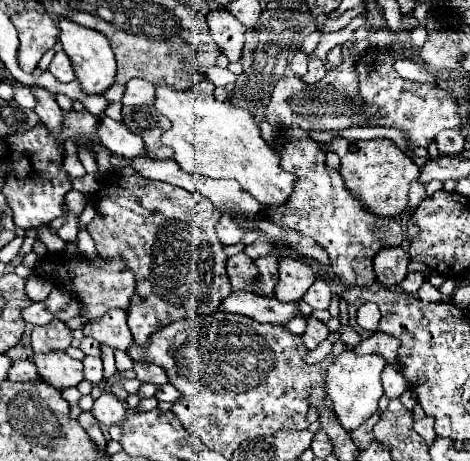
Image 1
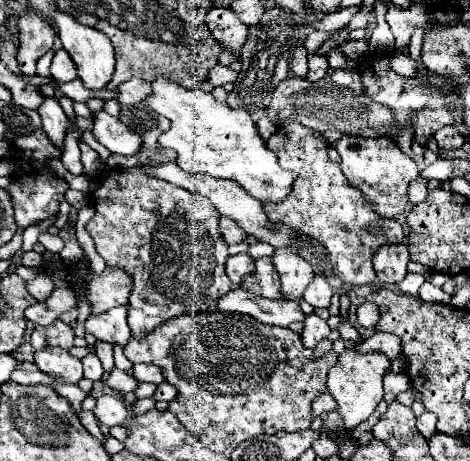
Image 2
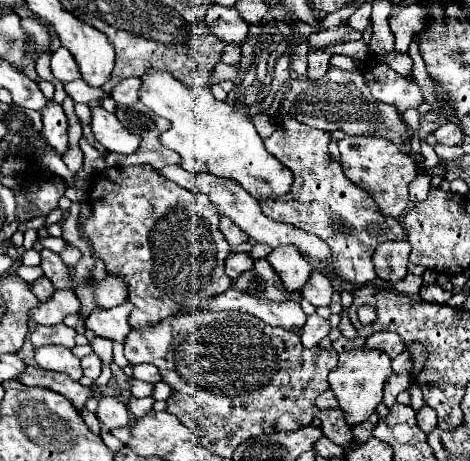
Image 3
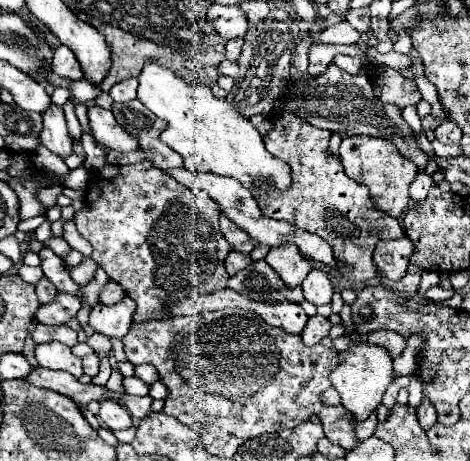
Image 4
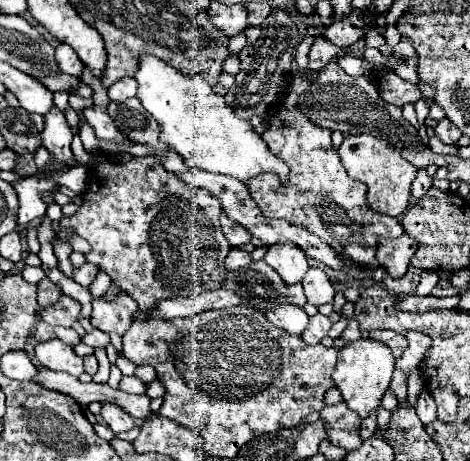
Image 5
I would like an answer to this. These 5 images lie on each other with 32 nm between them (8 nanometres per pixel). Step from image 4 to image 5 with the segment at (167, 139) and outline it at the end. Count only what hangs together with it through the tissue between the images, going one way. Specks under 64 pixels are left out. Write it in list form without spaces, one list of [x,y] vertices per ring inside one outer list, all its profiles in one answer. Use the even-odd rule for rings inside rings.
[[[144,54],[140,56],[134,80],[138,82],[136,98],[162,128],[160,140],[184,156],[192,170],[228,174],[242,182],[258,176],[260,172],[274,172],[280,176],[282,184],[286,184],[286,164],[268,150],[250,122],[240,120],[202,76],[184,76],[168,62],[152,54]]]

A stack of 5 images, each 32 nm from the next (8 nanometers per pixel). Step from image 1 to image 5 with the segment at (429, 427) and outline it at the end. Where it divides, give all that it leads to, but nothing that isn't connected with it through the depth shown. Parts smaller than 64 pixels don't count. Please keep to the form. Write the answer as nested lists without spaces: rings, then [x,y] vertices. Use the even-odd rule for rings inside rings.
[[[420,392],[414,408],[416,408],[416,414],[422,420],[422,424],[430,424],[436,418],[436,404],[432,402],[432,396],[428,396],[428,392]]]

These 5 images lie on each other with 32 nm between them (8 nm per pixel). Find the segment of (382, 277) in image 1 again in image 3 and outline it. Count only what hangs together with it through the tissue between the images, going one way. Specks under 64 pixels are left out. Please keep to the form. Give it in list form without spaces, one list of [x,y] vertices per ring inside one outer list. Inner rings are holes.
[[[388,240],[380,244],[372,256],[378,278],[388,280],[388,282],[402,280],[406,276],[410,250],[412,246],[406,240],[394,240],[394,242]]]

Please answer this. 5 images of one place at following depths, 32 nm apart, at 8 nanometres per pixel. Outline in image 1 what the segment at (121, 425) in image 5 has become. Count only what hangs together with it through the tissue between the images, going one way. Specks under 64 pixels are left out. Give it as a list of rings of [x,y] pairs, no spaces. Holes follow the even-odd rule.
[[[102,394],[92,408],[94,418],[104,424],[104,426],[114,426],[114,424],[122,424],[122,420],[126,418],[126,406],[120,398],[116,398],[114,394]]]

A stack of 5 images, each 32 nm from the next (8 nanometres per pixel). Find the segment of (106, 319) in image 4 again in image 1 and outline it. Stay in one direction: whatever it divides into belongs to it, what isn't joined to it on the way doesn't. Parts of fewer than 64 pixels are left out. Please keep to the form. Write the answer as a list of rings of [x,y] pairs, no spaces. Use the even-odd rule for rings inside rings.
[[[112,308],[112,312],[106,312],[104,316],[100,316],[100,320],[84,324],[84,336],[92,336],[100,344],[106,344],[110,348],[126,350],[132,344],[132,334],[128,332],[126,324],[126,310]]]

